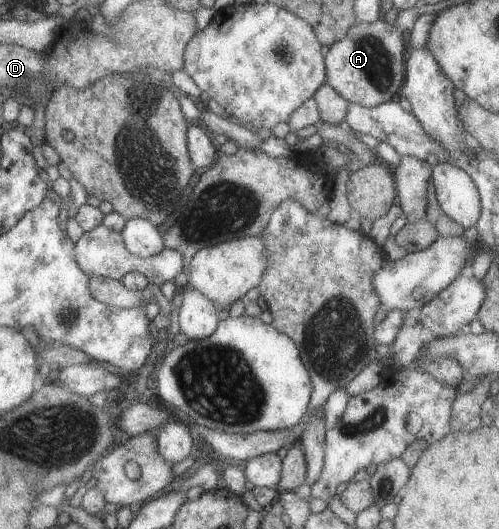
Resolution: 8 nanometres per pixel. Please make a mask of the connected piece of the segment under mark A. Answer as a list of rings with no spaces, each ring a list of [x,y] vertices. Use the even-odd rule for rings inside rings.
[[[382,17],[371,23],[357,22],[340,39],[324,48],[325,82],[348,103],[366,107],[385,103],[398,96],[404,78],[402,30]]]

